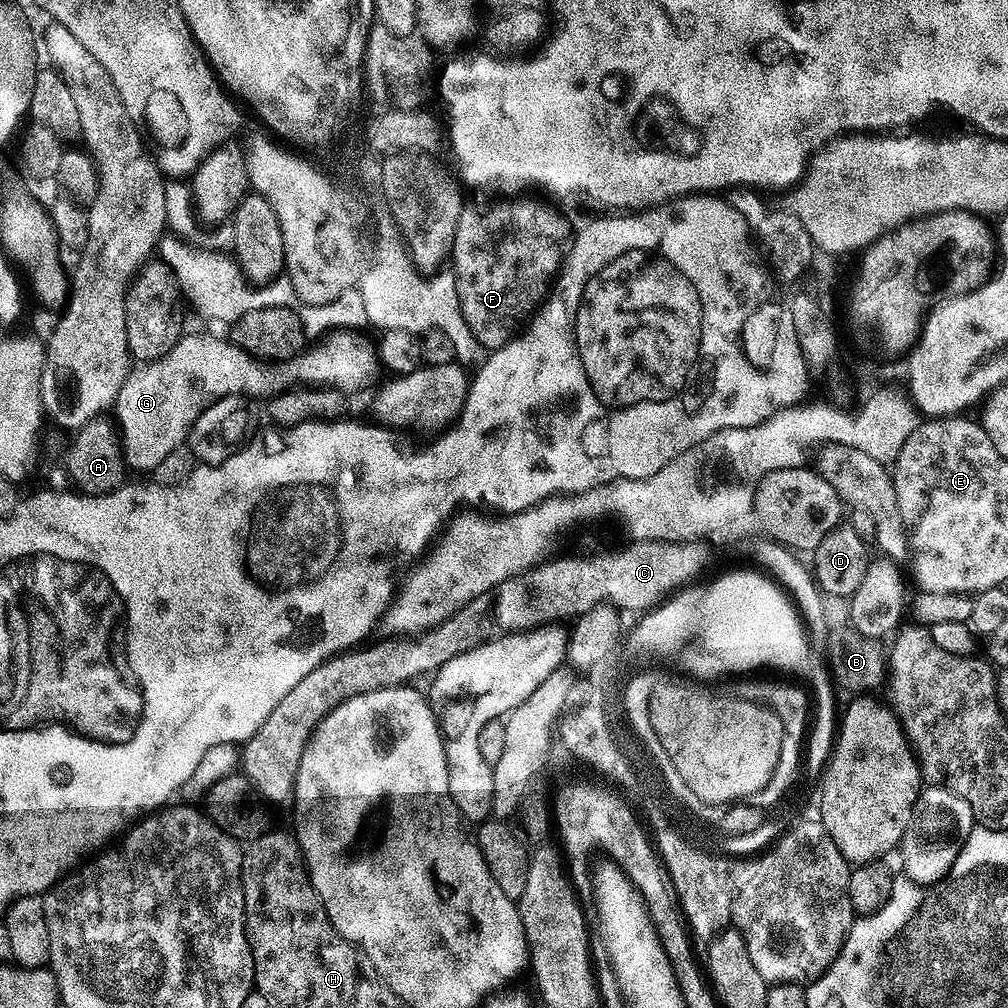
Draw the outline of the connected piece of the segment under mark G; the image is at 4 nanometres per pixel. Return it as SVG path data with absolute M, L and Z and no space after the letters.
M336 330L331 334L325 335L323 339L313 346L305 347L304 351L299 356L292 357L291 360L282 360L279 362L269 362L266 360L258 360L255 356L251 356L246 350L242 350L237 344L233 344L231 339L224 338L219 340L216 336L191 336L191 334L185 334L181 336L180 340L172 349L166 353L162 358L157 360L150 360L143 363L141 366L136 366L131 369L126 378L126 382L122 382L122 390L118 390L118 398L114 405L115 423L118 425L118 431L120 433L120 445L124 450L125 463L129 469L137 468L138 471L144 472L144 474L151 473L154 466L158 466L158 462L162 462L162 458L166 458L166 454L170 454L170 450L181 447L189 439L192 427L196 419L201 416L202 413L207 410L208 407L216 400L221 400L227 396L242 396L245 398L253 398L252 396L264 396L263 398L271 398L280 392L287 392L297 385L300 386L323 386L325 388L336 388L339 392L345 394L351 394L356 392L359 388L364 388L372 379L376 376L376 368L378 369L378 348L375 343L372 344L364 336L359 336L360 332L356 330Z

